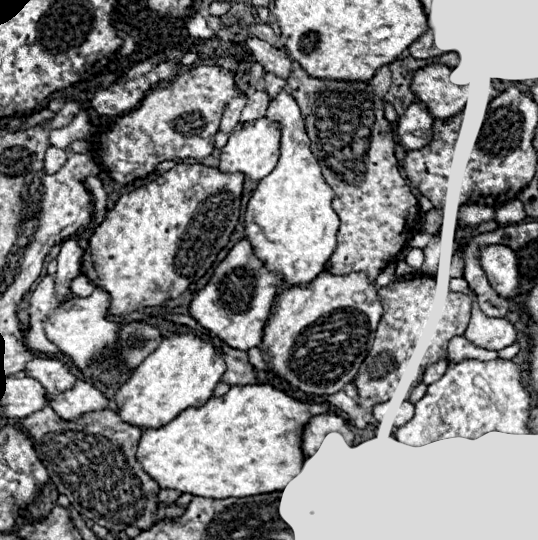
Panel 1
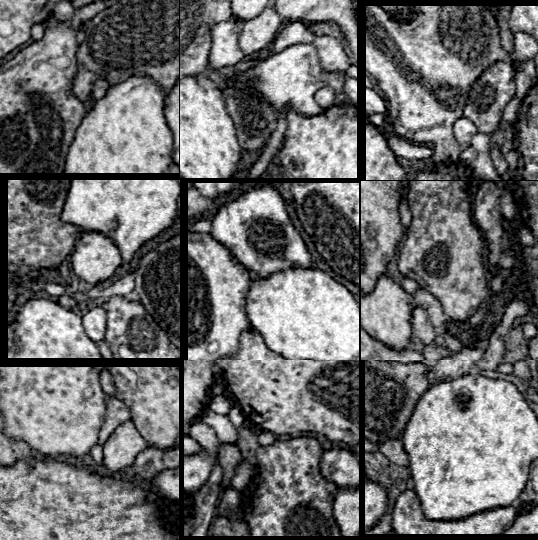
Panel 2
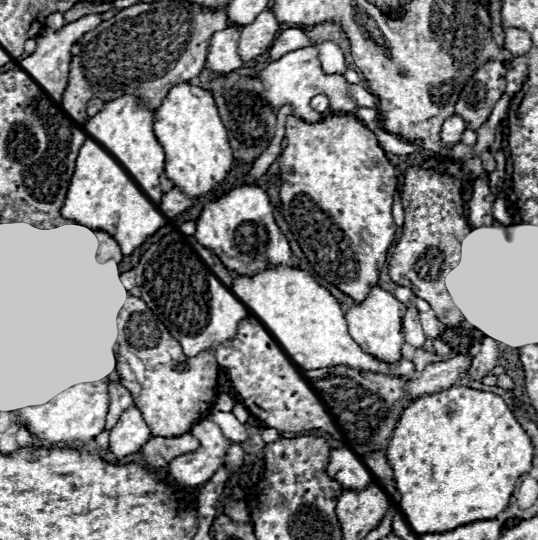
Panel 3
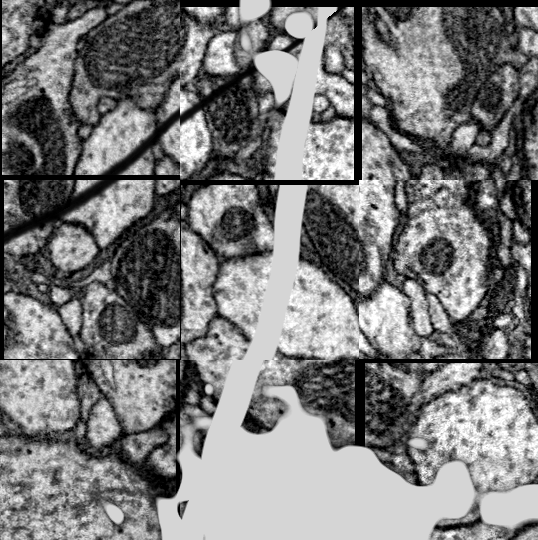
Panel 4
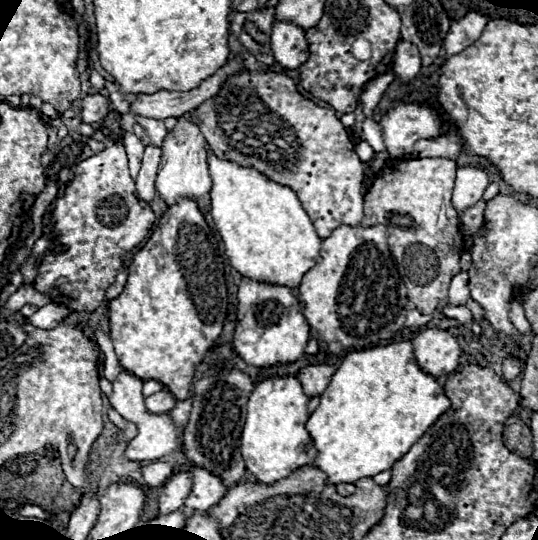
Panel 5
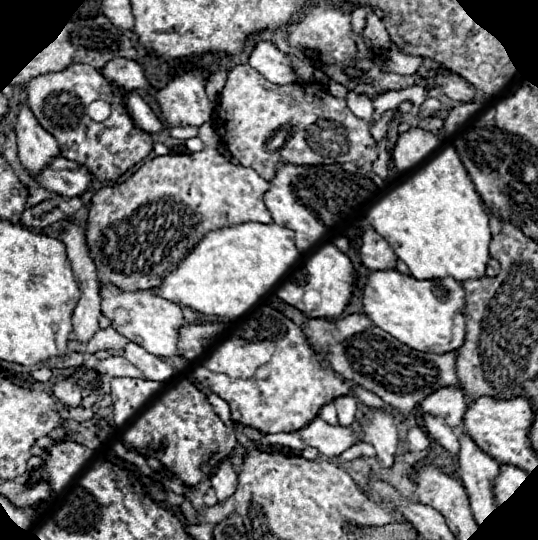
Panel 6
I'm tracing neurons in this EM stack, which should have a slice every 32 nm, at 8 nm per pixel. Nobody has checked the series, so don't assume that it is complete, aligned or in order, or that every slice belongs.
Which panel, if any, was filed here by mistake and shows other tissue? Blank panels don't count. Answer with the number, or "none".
none

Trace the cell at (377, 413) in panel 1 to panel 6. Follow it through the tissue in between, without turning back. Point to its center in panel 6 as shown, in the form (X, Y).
(360, 106)

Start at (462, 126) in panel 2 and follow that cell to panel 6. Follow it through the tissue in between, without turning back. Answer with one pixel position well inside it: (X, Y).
(224, 481)

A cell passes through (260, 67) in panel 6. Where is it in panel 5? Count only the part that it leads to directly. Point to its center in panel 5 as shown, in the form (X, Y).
(470, 183)

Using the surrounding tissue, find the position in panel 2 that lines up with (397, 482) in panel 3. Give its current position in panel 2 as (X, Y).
(412, 468)

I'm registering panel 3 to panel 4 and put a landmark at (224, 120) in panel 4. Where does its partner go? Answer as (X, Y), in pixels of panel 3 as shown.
(242, 131)

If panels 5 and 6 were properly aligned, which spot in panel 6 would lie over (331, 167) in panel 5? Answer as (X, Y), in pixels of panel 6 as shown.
(200, 181)

